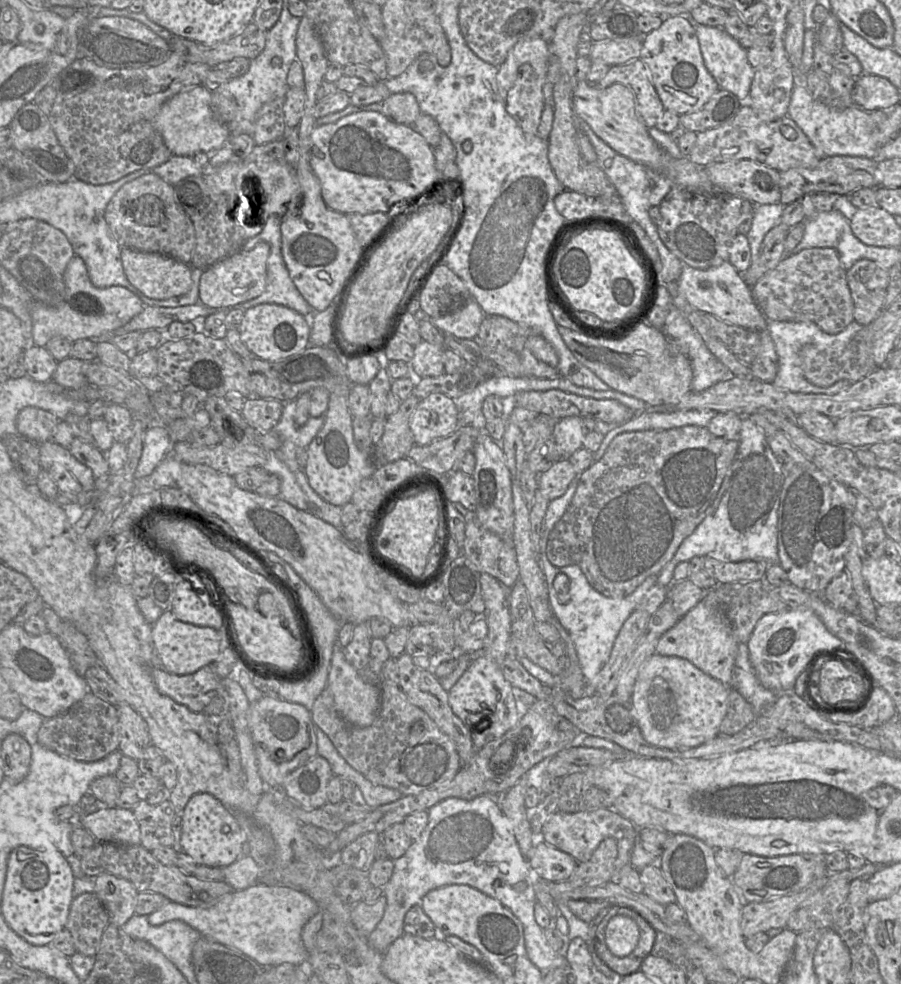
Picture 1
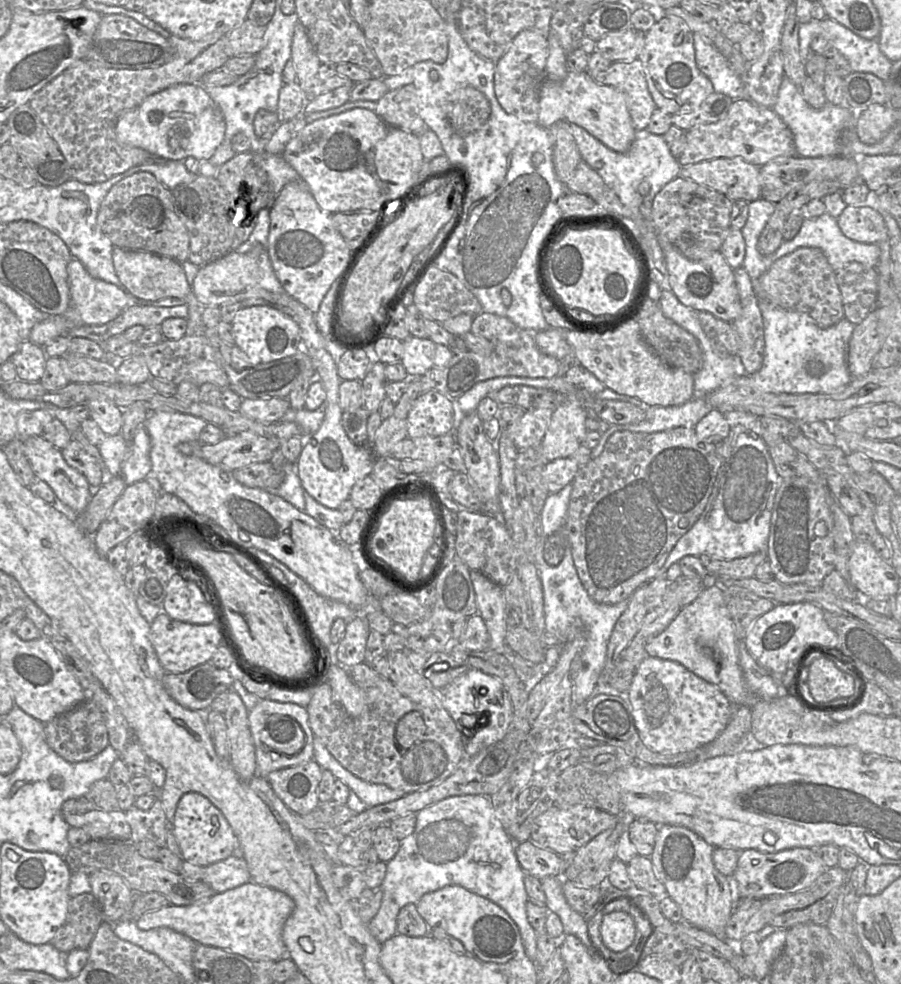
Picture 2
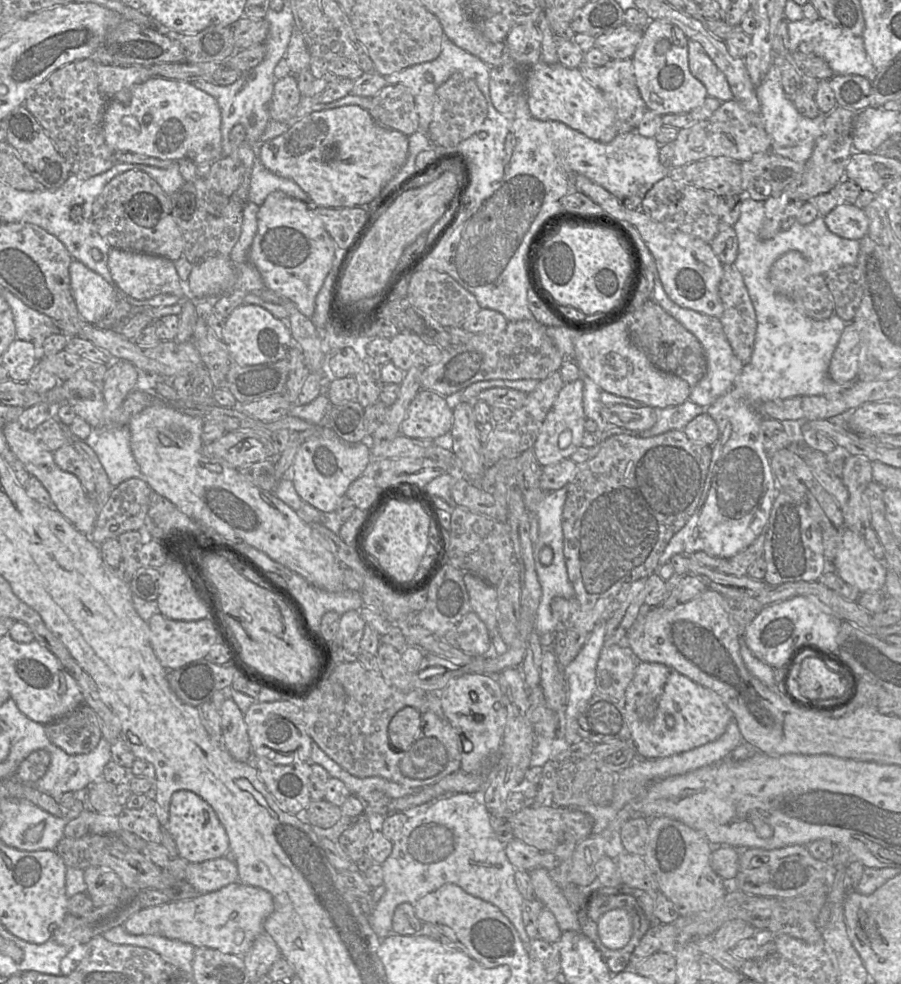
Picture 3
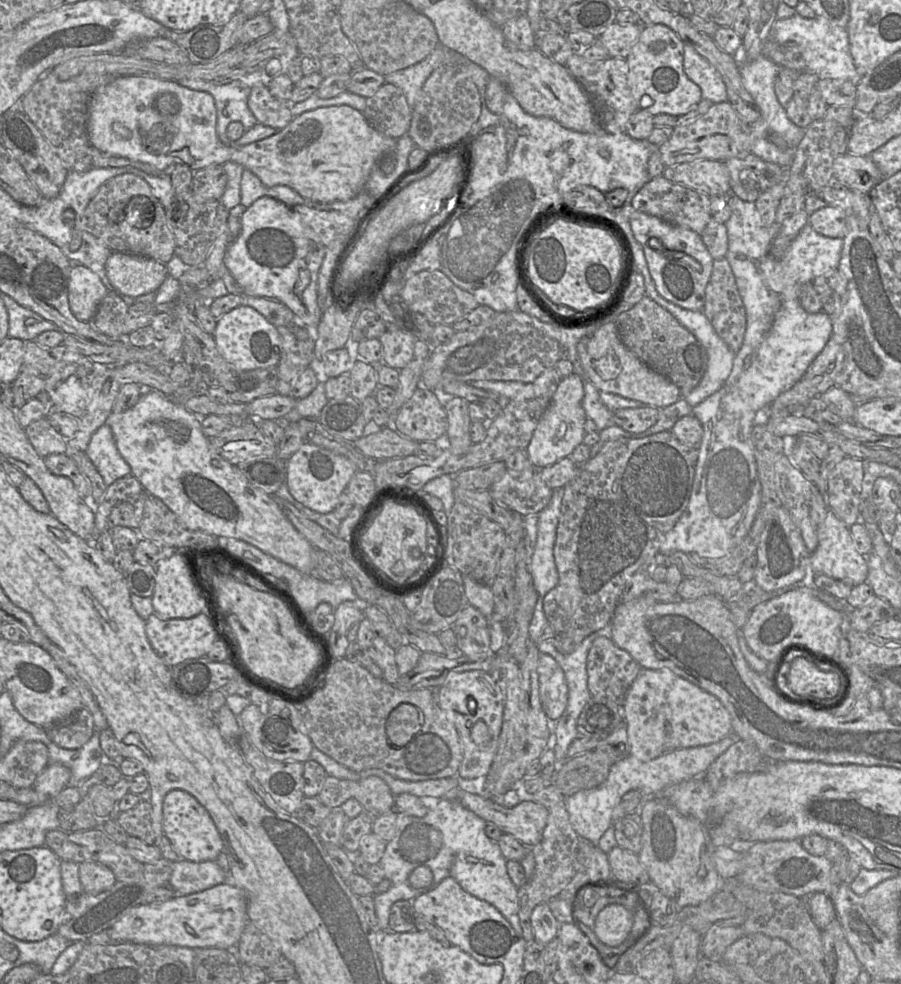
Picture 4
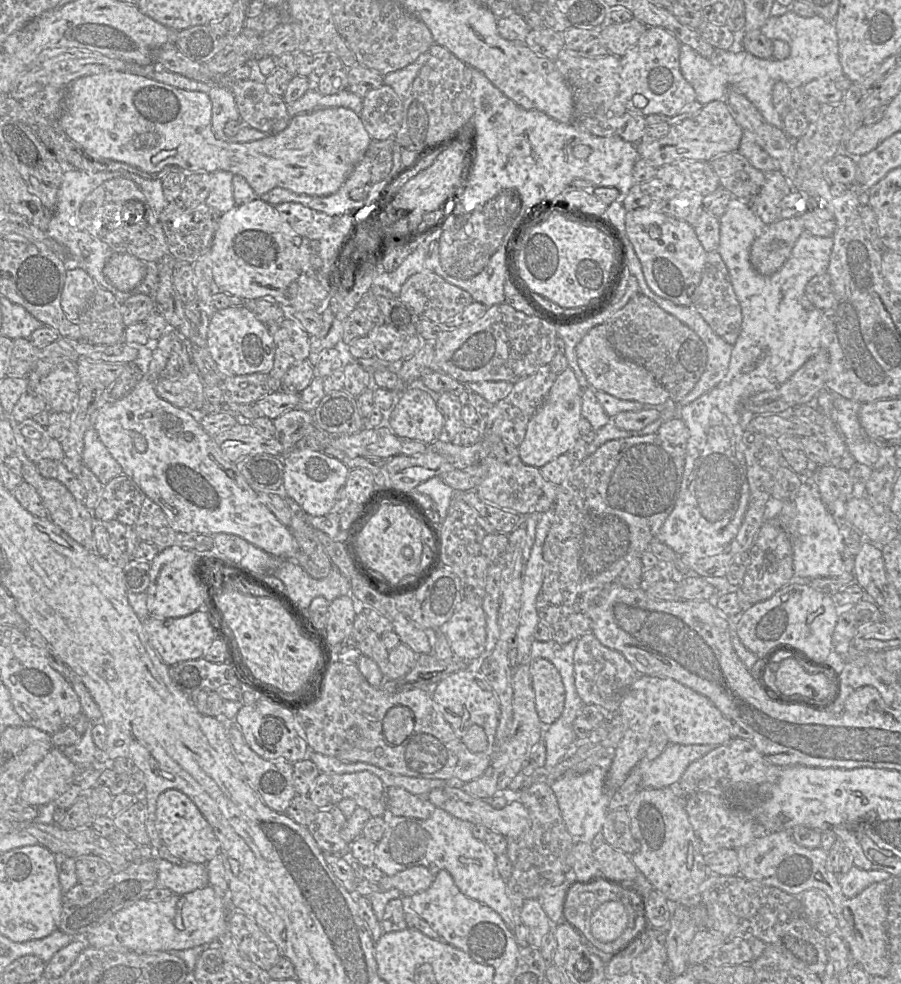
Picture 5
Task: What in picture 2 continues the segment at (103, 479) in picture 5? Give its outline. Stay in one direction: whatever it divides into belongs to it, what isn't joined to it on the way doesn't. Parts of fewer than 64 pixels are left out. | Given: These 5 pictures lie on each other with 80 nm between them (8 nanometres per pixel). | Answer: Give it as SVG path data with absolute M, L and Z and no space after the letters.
M144 427L137 430L131 443L119 433L105 436L98 445L108 475L121 476L127 486L150 477L150 448L151 440Z

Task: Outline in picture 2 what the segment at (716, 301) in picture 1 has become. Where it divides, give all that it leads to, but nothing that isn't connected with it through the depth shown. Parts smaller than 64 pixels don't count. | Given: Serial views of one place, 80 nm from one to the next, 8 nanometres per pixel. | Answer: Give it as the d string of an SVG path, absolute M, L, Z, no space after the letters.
M658 235L658 240L664 253L670 288L683 305L696 311L707 311L730 323L741 315L742 306L734 269L719 251L712 251L699 260L692 260L663 236Z

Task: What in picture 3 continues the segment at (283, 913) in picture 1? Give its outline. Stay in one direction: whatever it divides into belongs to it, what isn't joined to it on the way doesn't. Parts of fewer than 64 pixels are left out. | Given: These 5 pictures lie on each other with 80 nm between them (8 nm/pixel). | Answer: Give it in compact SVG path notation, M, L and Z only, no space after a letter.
M238 881L190 899L141 908L124 922L123 927L134 935L158 935L189 943L196 948L218 949L244 956L256 937L264 932L264 921L273 910L273 897L268 891Z

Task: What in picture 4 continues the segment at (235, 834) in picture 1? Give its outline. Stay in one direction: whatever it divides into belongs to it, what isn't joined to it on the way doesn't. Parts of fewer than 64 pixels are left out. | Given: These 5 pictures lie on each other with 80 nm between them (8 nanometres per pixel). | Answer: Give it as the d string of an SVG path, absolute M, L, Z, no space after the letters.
M181 789L168 792L163 801L163 832L179 859L193 862L215 860L224 851L223 838L211 815L190 793Z

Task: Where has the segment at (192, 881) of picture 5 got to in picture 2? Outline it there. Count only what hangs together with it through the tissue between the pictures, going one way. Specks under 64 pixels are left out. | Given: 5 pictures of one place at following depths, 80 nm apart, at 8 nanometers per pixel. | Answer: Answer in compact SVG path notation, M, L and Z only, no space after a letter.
M230 856L205 866L202 881L221 893L250 882L251 876L243 857Z

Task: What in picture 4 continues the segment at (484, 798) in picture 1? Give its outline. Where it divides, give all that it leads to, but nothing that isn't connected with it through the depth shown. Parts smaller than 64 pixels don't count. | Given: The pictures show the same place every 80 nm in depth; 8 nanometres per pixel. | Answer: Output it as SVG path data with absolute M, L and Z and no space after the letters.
M440 798L434 809L423 817L398 814L397 830L387 842L379 862L385 878L391 881L391 888L374 895L375 912L380 932L389 931L391 906L399 900L413 901L423 890L413 888L408 877L419 866L427 866L433 874L432 887L444 878L452 877L468 894L493 905L512 926L516 936L522 938L518 917L517 887L512 883L498 843L485 833L487 822L461 803L449 798Z

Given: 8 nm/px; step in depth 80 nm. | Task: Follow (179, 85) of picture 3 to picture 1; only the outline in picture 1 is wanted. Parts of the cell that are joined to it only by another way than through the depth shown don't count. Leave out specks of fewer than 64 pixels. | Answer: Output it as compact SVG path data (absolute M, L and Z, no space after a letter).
M204 85L185 89L167 100L154 118L154 126L172 155L190 156L198 152L214 153L230 140L230 131L212 108L212 92Z

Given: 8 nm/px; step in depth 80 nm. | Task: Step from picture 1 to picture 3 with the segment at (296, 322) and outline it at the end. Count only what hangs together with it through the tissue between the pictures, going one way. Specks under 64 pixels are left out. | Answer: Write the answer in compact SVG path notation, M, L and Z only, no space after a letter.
M252 304L238 306L225 319L222 341L225 342L230 354L239 365L276 362L285 359L291 353L291 349L299 347L290 329L282 320L275 318L265 308Z

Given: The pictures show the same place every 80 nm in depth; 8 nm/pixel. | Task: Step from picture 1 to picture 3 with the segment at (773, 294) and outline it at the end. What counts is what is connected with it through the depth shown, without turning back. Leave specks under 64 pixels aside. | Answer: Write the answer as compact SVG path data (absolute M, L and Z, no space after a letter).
M793 250L780 256L772 265L769 279L775 290L789 298L807 317L821 321L835 314L835 305L823 274L813 274L808 261L798 251Z

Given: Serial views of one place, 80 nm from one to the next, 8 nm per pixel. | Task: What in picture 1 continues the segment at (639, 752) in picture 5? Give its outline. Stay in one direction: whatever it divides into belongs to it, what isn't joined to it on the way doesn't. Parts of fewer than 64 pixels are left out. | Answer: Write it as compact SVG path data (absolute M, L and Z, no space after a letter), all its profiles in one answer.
M655 653L640 668L631 703L639 729L648 743L670 750L686 750L720 734L729 692L729 686L704 673L689 660Z

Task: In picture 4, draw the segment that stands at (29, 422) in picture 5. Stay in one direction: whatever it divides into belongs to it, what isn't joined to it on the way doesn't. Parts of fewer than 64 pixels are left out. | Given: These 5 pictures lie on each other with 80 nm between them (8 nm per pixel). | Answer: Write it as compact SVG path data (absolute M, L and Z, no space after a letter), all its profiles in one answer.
M45 418L32 422L24 430L39 456L45 458L51 454L66 453L68 439Z

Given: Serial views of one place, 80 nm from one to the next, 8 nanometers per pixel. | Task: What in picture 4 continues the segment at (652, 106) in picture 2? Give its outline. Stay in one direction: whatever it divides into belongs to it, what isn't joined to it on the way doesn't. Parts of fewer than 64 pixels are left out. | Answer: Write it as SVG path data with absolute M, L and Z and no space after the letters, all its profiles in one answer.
M579 53L572 54L564 65L590 97L602 131L608 134L625 133L626 124L637 108L627 82L628 64L625 58L608 57L587 62Z

